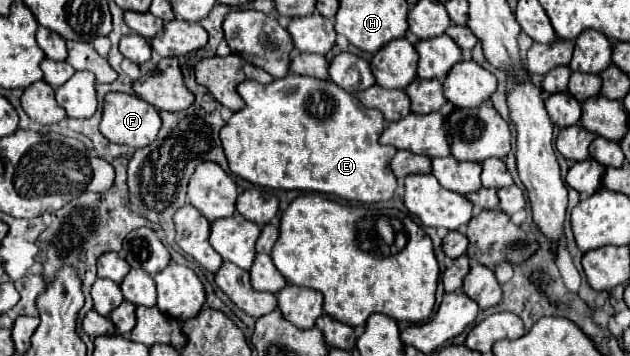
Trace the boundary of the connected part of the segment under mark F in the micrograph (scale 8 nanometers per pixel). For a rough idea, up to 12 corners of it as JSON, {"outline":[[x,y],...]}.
{"outline":[[122,92],[104,98],[100,132],[144,148],[160,130],[158,110]]}

